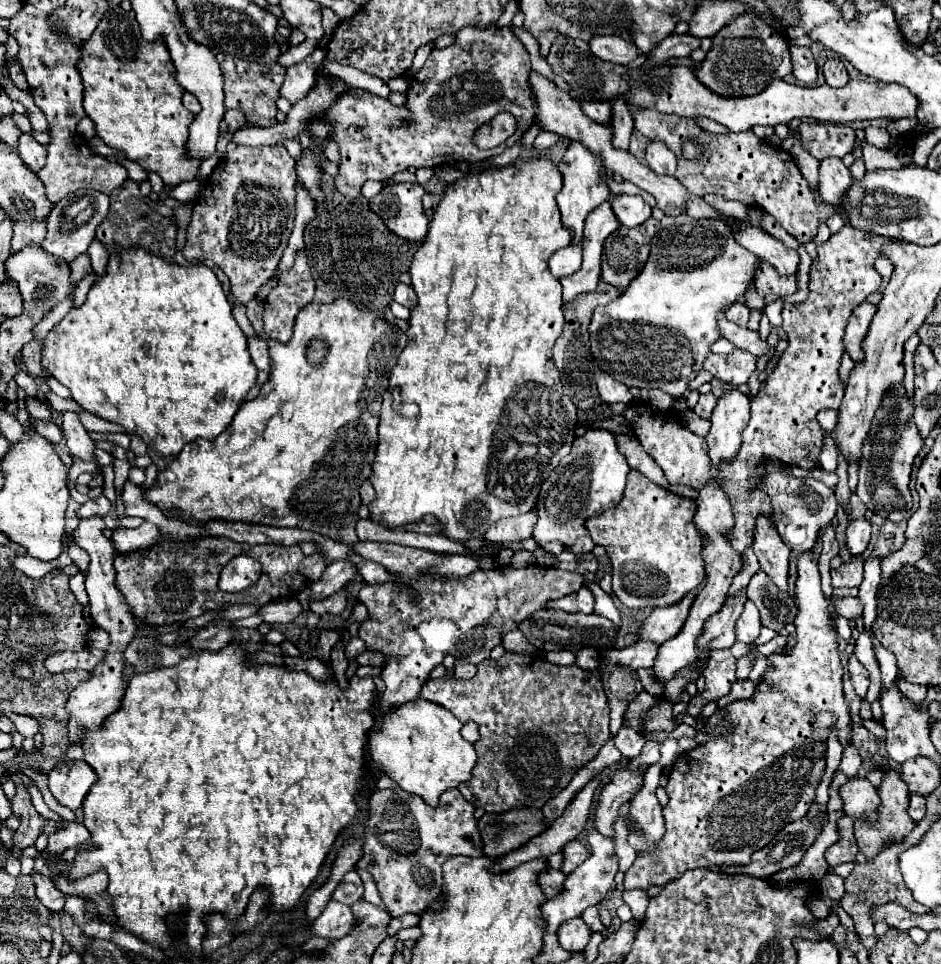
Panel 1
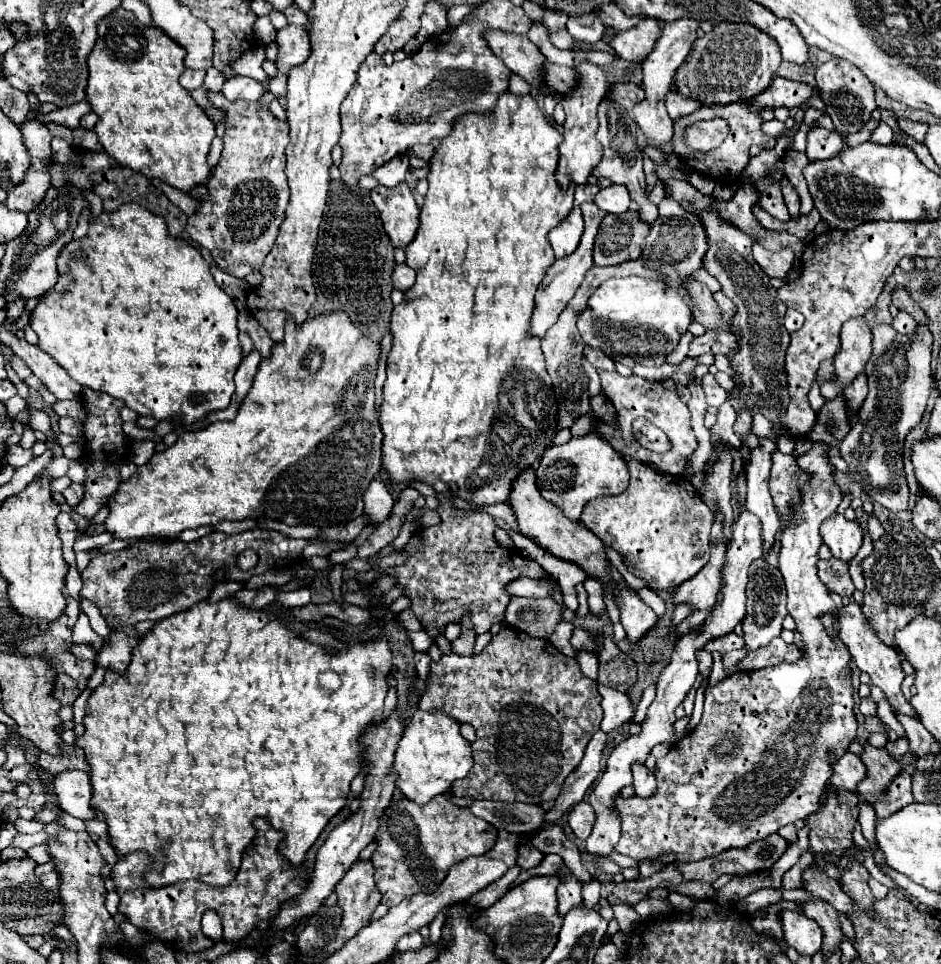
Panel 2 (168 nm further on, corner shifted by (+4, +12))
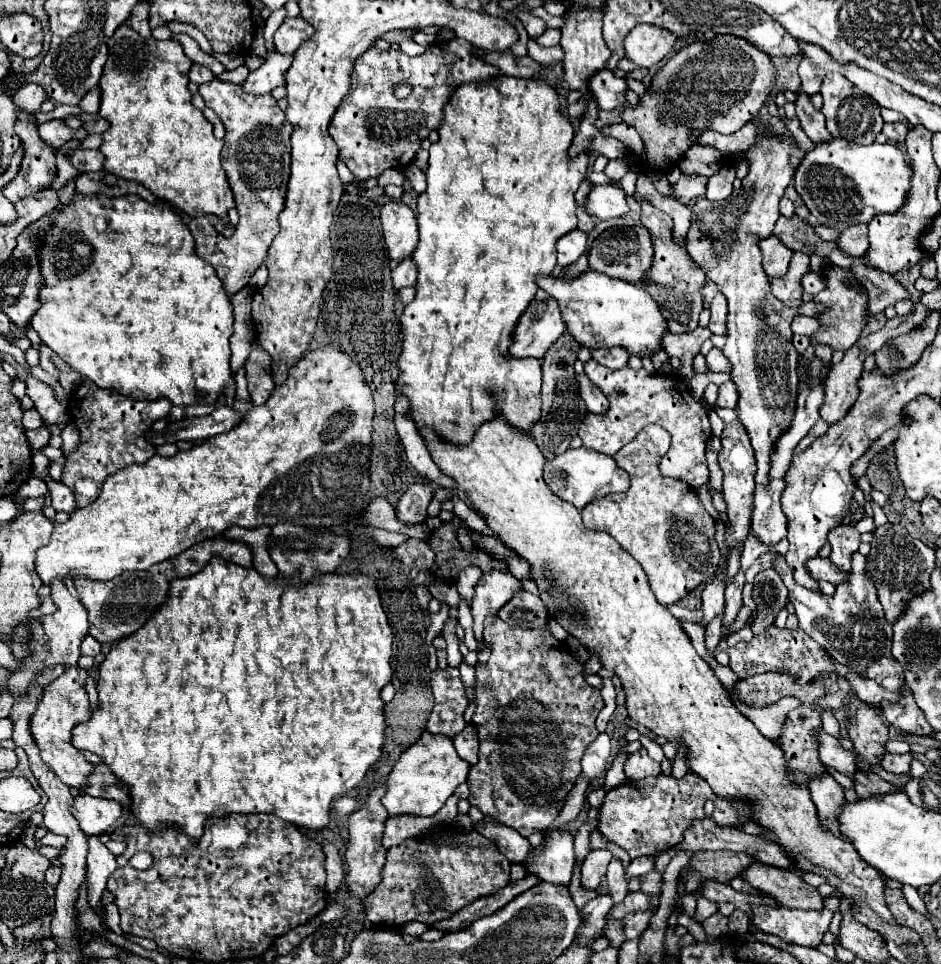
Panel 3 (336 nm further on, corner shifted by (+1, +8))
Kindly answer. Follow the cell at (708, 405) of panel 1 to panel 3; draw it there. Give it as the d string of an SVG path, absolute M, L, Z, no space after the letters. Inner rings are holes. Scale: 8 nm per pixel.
M728 380L718 388L716 406L718 408L734 408L736 402L738 402L738 392L734 392L734 384L730 384L730 380Z

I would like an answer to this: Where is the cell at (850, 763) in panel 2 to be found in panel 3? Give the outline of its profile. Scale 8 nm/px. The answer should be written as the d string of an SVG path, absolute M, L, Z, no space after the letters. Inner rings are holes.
M820 730L820 738L818 740L820 740L820 748L818 748L820 750L820 760L826 766L830 766L830 768L838 770L840 774L844 774L844 776L854 780L854 776L856 776L854 754L850 750L842 748L840 740L836 740L834 736L828 736L822 730Z

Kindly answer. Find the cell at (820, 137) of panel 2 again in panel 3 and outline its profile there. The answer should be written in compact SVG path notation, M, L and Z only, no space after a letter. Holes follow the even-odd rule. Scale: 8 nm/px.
M800 90L798 92L798 100L794 102L794 106L796 106L798 120L802 124L802 130L808 134L808 138L814 144L828 144L832 140L832 136L830 136L830 132L826 128L824 114L814 110L814 106L810 104L810 96Z

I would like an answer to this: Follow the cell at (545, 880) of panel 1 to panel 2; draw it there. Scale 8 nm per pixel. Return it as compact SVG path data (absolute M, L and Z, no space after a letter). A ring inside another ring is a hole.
M523 844L523 848L519 848L519 856L517 856L517 864L523 870L529 870L533 866L537 866L543 860L543 854L537 848L531 848L531 844Z

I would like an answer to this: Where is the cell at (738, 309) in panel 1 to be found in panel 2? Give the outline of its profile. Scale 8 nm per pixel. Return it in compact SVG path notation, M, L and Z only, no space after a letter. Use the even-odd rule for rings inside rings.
M715 292L713 296L715 296L715 302L719 304L719 310L723 312L723 320L729 322L733 318L733 314L735 314L735 304L723 292Z

